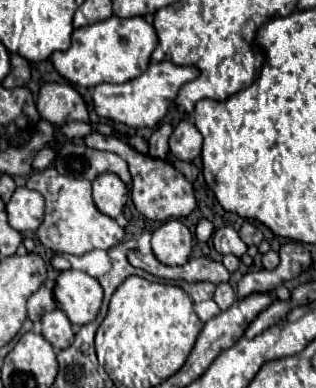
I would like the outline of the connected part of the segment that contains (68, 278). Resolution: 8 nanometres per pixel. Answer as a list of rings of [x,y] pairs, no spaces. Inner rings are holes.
[[[68,269],[58,275],[54,297],[72,325],[86,325],[100,311],[102,287],[94,277]]]

